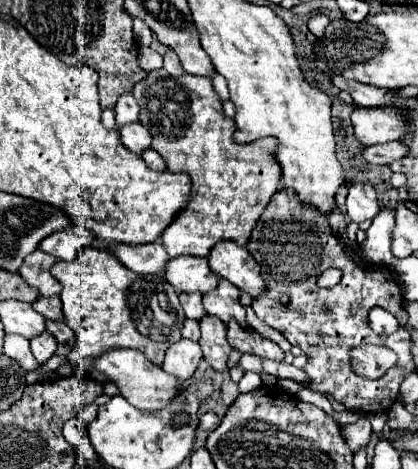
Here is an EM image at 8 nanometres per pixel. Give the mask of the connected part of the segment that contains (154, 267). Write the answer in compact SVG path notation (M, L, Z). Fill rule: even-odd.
M159 242L151 244L117 244L111 252L121 260L129 270L137 274L155 274L163 272L169 256Z

